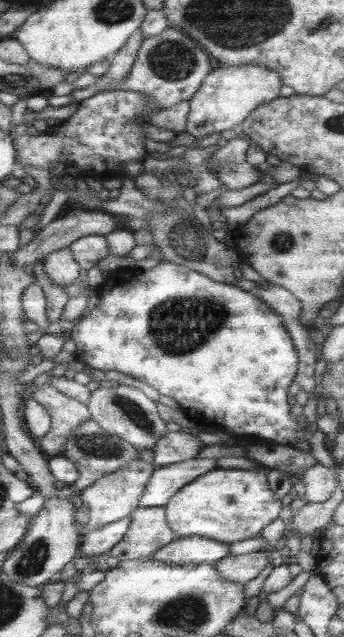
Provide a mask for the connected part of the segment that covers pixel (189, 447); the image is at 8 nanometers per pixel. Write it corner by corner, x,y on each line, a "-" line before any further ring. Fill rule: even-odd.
166,431
156,444
153,455
155,468
162,468
177,462
192,460
205,445
198,440
195,432

